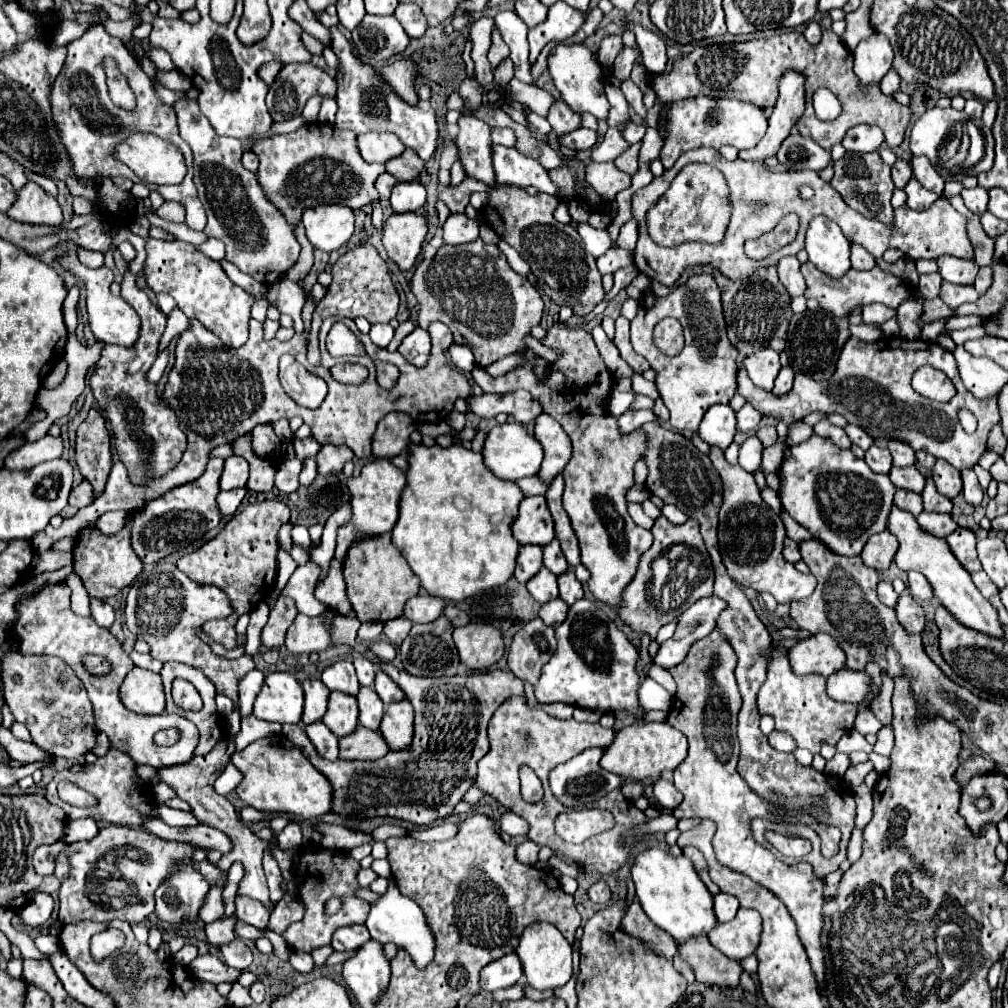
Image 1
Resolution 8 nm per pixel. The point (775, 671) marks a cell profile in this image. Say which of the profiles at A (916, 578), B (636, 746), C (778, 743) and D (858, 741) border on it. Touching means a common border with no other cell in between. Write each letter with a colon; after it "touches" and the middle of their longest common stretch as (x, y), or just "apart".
A: apart
B: apart
C: touches (789, 735)
D: touches (842, 735)

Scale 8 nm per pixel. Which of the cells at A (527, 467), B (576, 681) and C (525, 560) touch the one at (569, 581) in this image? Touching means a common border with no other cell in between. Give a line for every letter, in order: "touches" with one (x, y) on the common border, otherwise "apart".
A: apart
B: touches (575, 601)
C: apart

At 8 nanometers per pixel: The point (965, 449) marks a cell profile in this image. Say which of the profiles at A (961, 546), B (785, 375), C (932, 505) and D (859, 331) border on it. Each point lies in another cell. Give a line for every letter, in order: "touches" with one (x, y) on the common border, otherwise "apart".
A: apart
B: touches (784, 393)
C: apart
D: touches (865, 339)

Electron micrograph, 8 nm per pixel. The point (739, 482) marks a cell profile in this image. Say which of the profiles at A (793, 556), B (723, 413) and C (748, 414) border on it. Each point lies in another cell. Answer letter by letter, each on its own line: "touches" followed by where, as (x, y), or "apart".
A: touches (783, 554)
B: touches (717, 447)
C: apart

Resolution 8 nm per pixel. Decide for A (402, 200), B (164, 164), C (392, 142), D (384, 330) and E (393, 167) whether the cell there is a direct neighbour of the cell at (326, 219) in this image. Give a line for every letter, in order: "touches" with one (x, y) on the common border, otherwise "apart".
A: apart
B: apart
C: apart
D: apart
E: apart

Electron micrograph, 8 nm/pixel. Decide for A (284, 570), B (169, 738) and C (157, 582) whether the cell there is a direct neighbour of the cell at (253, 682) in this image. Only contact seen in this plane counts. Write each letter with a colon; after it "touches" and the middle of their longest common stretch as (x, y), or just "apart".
A: apart
B: apart
C: touches (238, 683)

